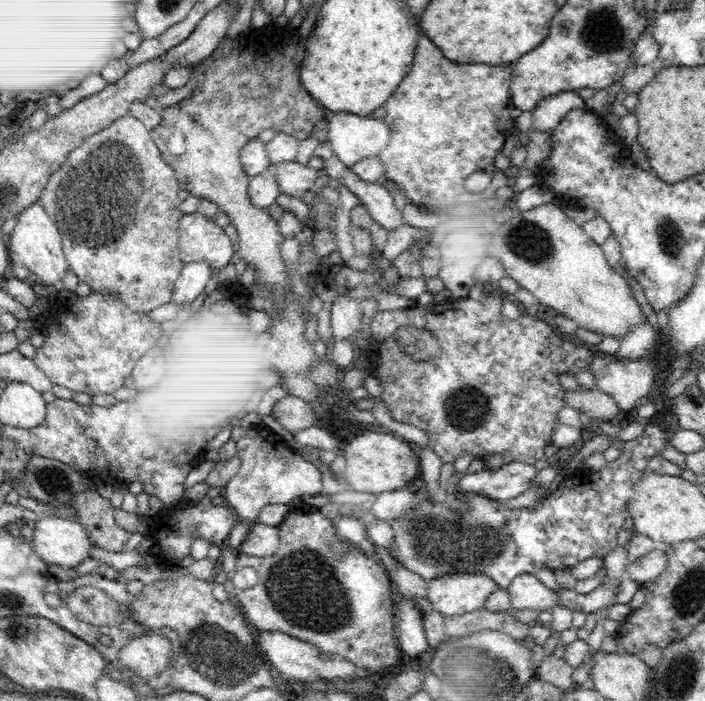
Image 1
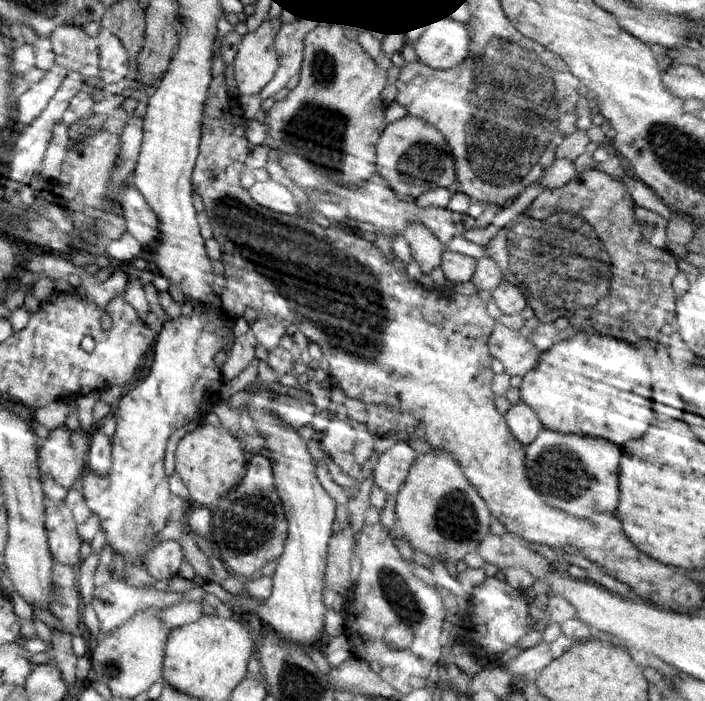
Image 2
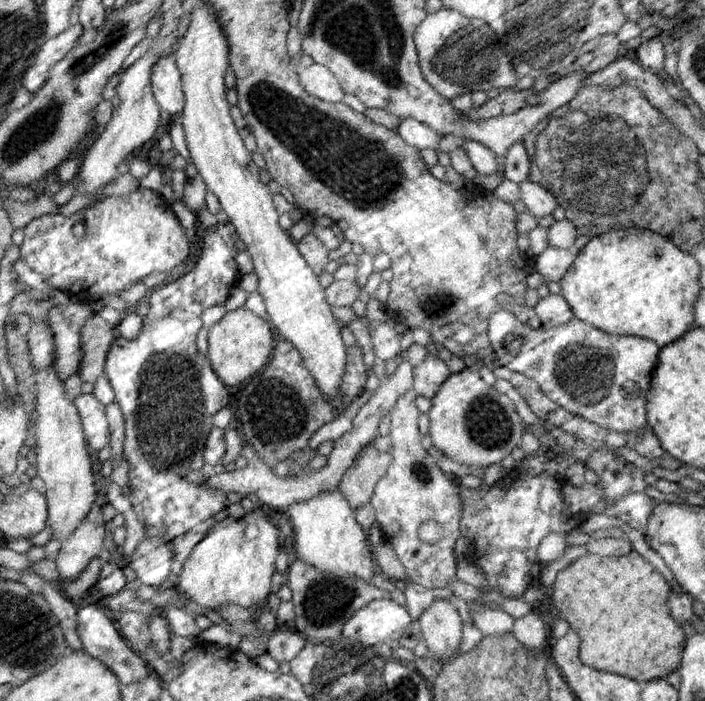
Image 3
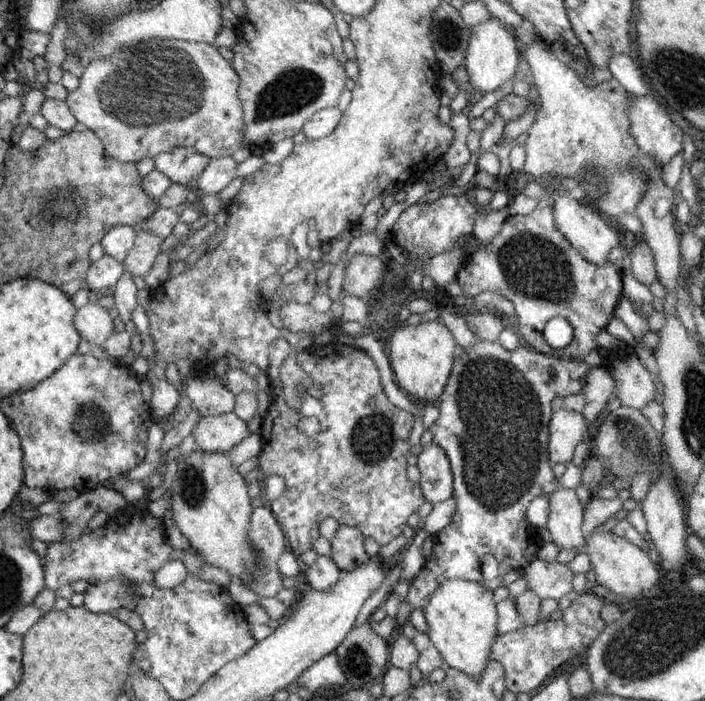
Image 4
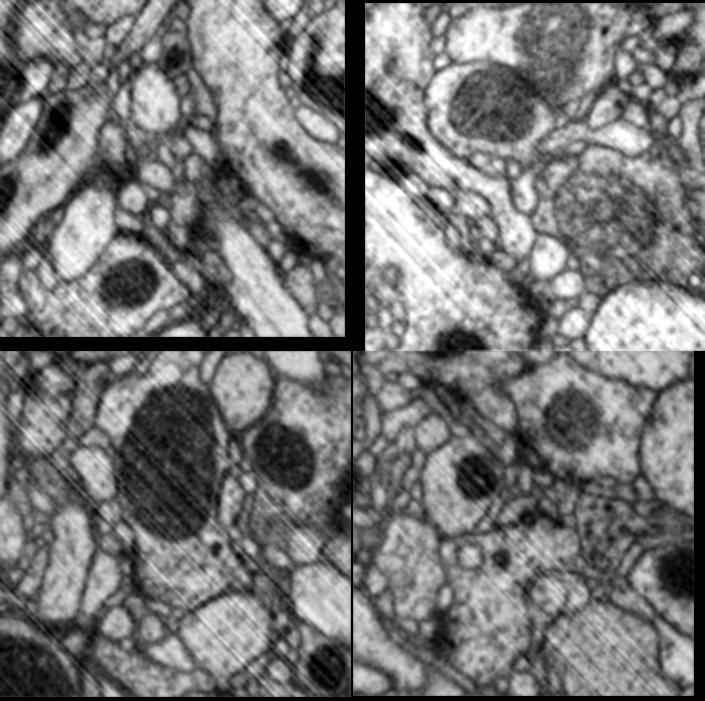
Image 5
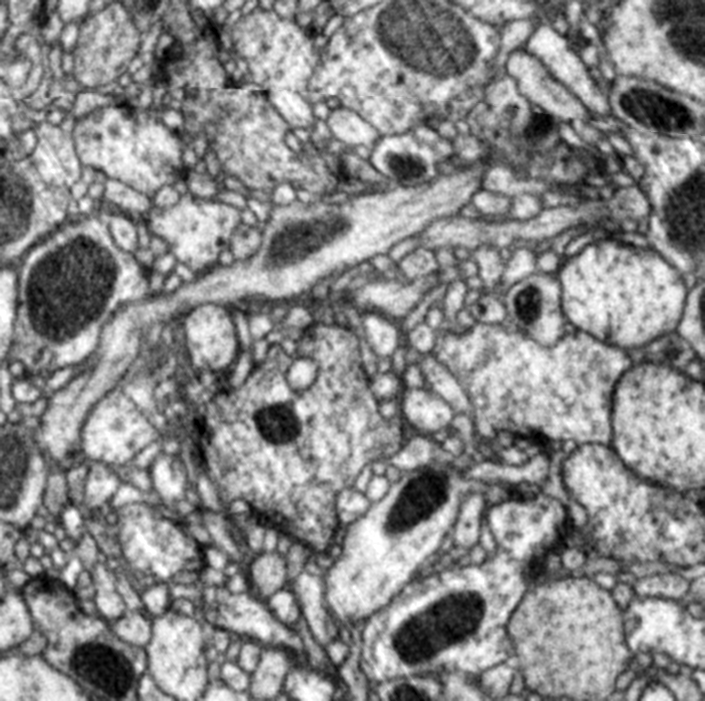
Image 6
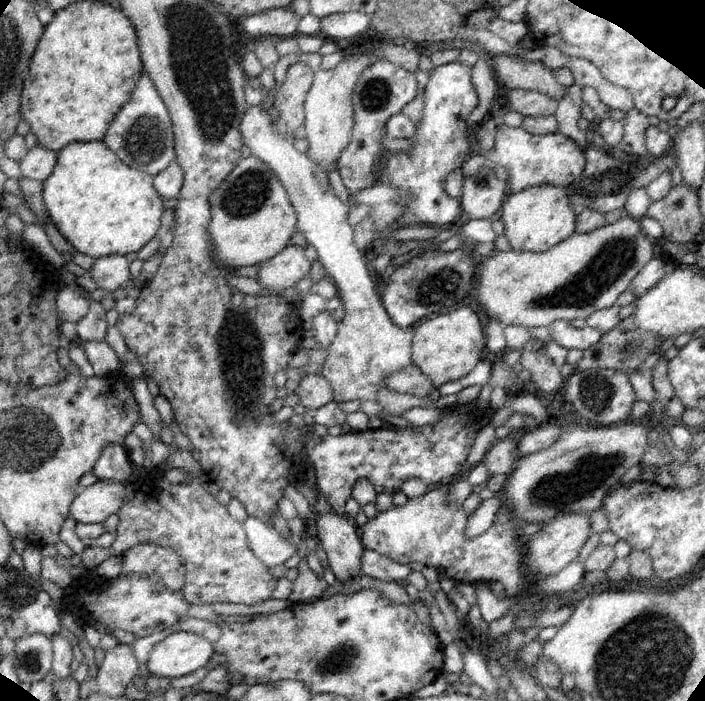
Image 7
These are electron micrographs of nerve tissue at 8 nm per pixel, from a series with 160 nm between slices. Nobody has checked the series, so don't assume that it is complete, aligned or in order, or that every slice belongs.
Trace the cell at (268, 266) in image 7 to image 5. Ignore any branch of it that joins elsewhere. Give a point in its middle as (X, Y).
(434, 432)

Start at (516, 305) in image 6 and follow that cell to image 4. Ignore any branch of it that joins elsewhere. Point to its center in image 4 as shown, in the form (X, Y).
(92, 322)

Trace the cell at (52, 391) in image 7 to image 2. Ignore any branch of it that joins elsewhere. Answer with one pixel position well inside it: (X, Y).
(504, 109)

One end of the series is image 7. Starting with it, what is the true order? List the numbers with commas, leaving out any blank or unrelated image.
7, 2, 3, 5, 4, 1, 6

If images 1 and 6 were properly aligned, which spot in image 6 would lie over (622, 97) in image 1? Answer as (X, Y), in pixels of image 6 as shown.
(594, 556)

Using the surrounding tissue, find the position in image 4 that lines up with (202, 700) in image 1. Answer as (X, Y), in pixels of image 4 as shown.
(655, 172)

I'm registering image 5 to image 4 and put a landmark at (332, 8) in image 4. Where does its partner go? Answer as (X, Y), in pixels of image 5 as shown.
(298, 19)

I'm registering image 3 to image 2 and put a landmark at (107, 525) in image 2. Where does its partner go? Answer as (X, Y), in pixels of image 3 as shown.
(138, 409)

